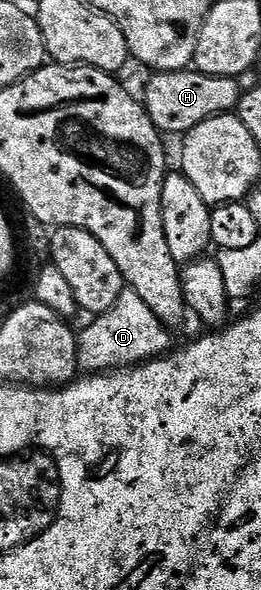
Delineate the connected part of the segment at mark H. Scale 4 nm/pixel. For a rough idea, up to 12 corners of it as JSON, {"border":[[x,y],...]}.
{"border":[[194,69],[148,78],[142,104],[182,137],[239,106],[238,78]]}

